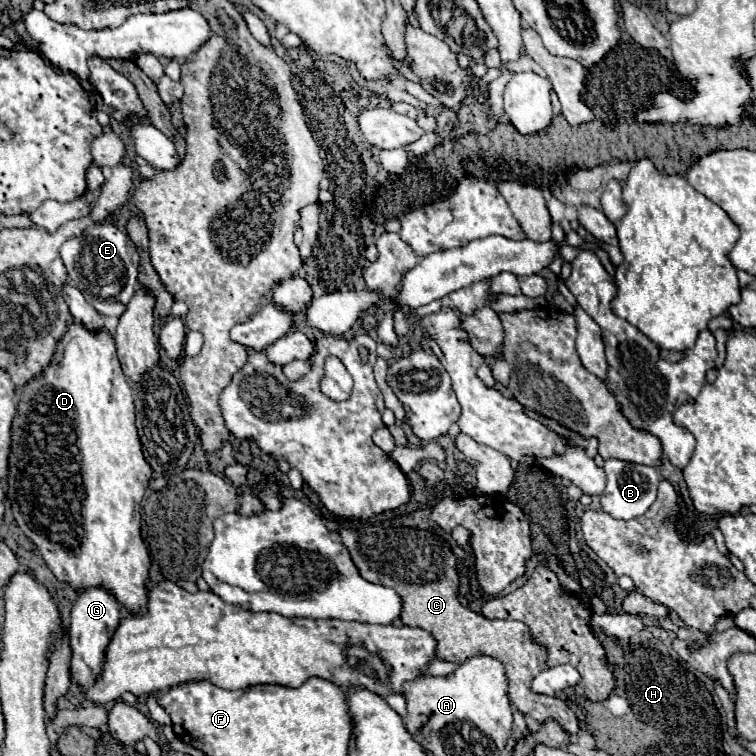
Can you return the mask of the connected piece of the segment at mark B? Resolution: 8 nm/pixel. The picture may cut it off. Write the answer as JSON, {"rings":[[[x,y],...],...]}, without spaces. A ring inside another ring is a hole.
{"rings":[[[606,460],[604,462],[604,472],[606,472],[606,488],[598,496],[598,504],[600,504],[600,510],[610,514],[612,518],[622,518],[622,520],[638,518],[656,500],[658,482],[662,478],[658,468],[644,466],[644,464],[634,464],[634,462],[624,462],[624,460]]]}

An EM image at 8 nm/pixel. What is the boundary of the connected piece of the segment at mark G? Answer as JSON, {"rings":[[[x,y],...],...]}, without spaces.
{"rings":[[[90,586],[78,592],[74,604],[72,604],[72,618],[70,618],[70,646],[72,646],[72,680],[80,684],[88,684],[88,680],[96,680],[100,674],[100,664],[104,660],[104,644],[108,644],[112,632],[116,630],[116,624],[120,624],[122,608],[118,600],[104,590],[102,586]]]}

